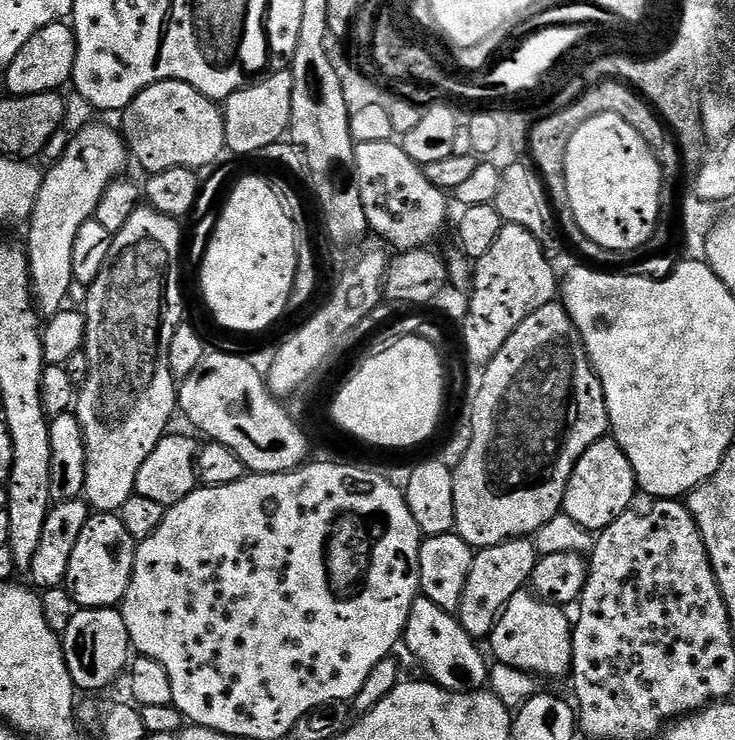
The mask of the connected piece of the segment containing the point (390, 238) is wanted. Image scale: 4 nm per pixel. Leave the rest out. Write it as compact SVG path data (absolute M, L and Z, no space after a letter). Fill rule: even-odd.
M392 140L356 144L352 167L356 189L362 198L362 210L366 210L366 222L373 237L379 238L393 249L396 247L396 250L431 245L431 240L443 230L444 223L448 220L448 200L444 197L447 195L445 189L434 186L434 182L426 178L423 167L412 161L403 146Z

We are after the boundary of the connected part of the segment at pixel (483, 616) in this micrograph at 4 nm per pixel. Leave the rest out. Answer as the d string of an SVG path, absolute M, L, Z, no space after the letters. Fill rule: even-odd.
M531 539L507 540L498 546L479 549L472 557L470 578L466 578L466 590L462 590L462 602L458 619L461 627L473 638L491 637L492 627L501 611L514 598L514 594L525 591L531 581L538 553Z

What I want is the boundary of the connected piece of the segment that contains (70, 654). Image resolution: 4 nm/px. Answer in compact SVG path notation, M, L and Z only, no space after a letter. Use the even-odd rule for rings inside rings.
M119 607L115 608L80 608L70 618L70 626L62 633L64 645L64 657L66 666L70 670L70 678L76 684L77 689L84 694L100 694L103 688L108 688L120 675L125 675L130 664L130 655L133 651L132 640L126 630L124 613Z

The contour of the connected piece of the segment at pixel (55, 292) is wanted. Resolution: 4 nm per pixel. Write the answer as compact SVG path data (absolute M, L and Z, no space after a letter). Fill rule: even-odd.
M88 124L69 142L60 161L43 173L37 201L26 221L32 303L41 317L52 317L69 303L68 291L74 288L74 237L82 222L95 217L102 194L125 175L127 164L130 164L130 153L123 135L104 124Z

